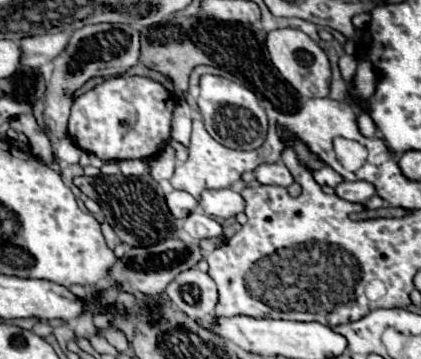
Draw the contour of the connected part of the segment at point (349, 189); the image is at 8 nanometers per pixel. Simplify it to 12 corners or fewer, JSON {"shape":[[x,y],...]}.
{"shape":[[342,181],[336,195],[364,205],[374,193],[366,181]]}

